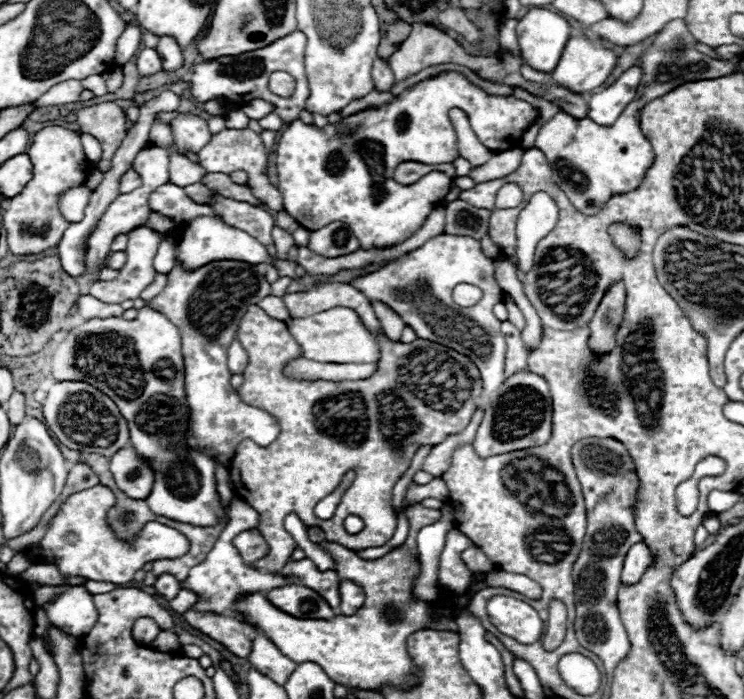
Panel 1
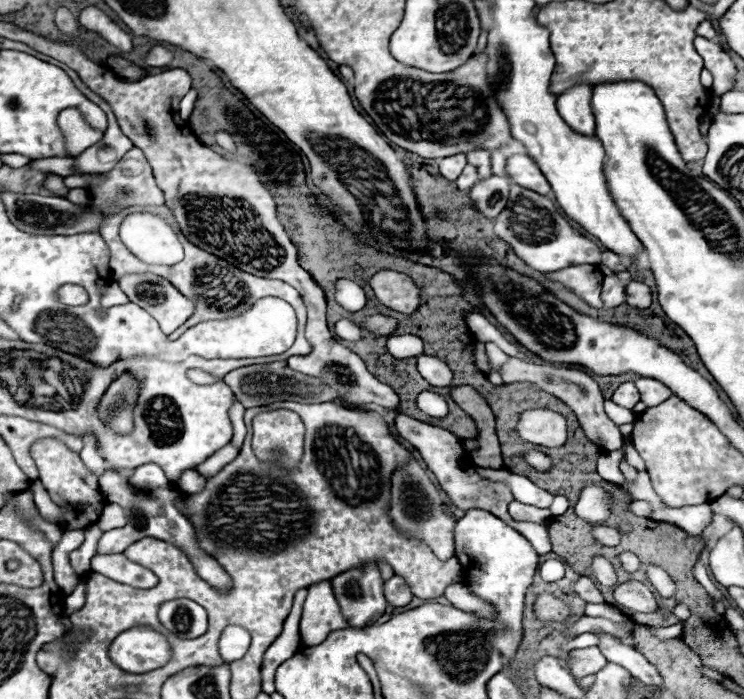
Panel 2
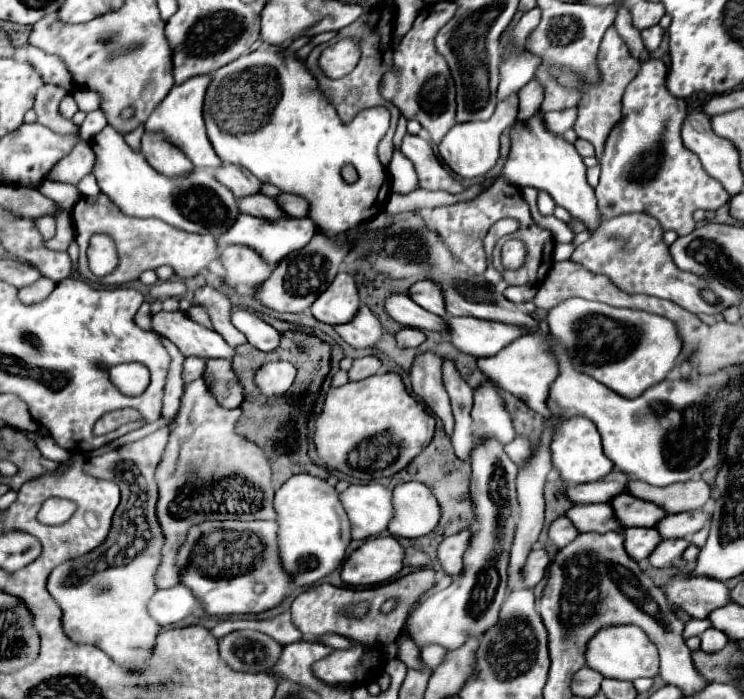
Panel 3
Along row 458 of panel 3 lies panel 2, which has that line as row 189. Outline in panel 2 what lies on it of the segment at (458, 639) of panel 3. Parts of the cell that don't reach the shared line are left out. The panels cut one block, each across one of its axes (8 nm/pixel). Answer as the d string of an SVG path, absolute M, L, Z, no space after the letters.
M496 174L486 180L480 180L470 190L470 198L474 200L476 208L490 218L498 216L506 208L508 196L510 196L510 180L506 176Z

